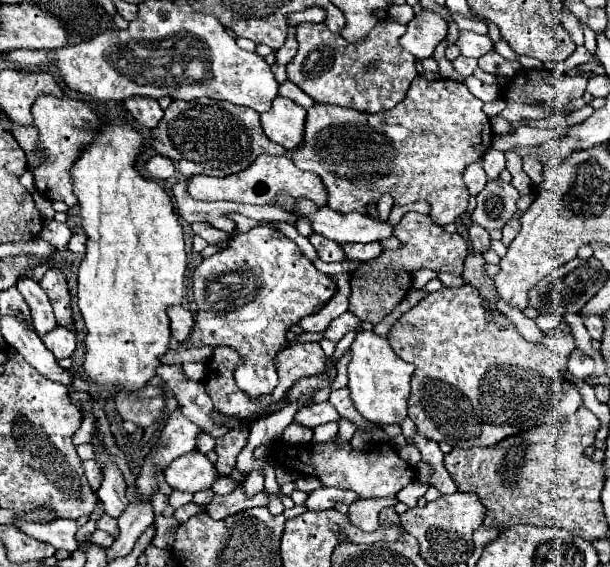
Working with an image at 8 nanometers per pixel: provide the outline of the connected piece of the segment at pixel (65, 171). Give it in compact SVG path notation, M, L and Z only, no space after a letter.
M41 95L33 109L33 119L35 119L35 127L39 131L39 149L43 151L43 161L39 163L39 167L33 169L35 175L35 185L39 189L39 193L49 199L49 201L63 201L69 207L77 205L77 197L73 195L73 183L71 183L71 167L75 163L75 159L81 155L83 145L91 143L95 139L95 131L99 129L101 117L97 115L97 111L77 99L69 99L69 97L53 97L53 95Z

